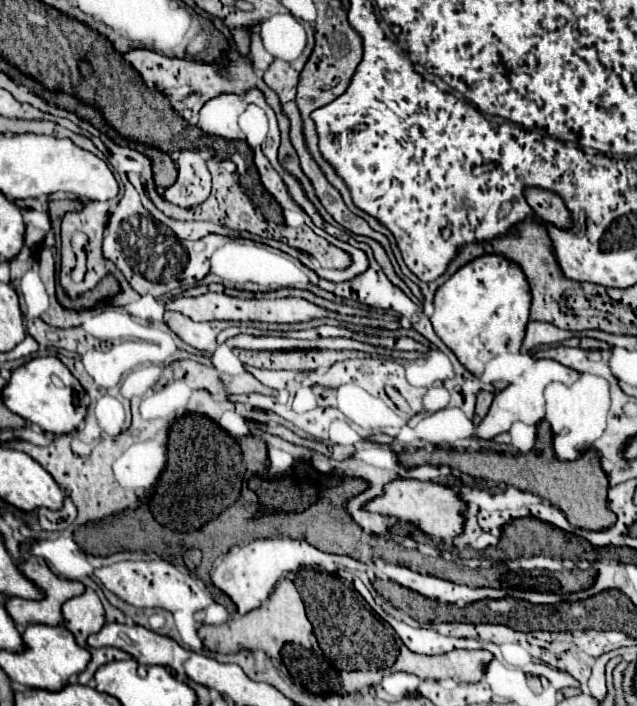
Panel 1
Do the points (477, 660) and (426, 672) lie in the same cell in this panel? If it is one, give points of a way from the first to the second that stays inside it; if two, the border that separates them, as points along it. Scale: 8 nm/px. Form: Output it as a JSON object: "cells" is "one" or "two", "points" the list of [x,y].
{"cells":"one","points":[[452,665]]}

